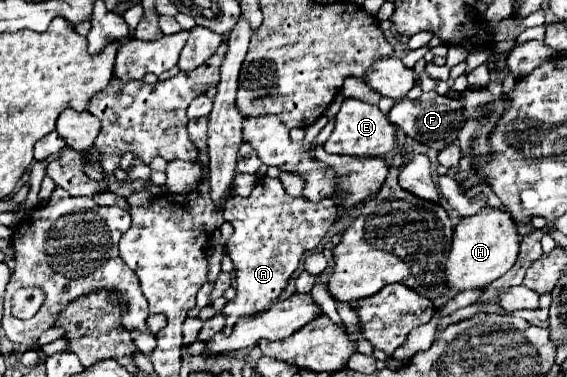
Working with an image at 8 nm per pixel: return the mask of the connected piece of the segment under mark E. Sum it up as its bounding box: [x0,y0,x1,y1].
[323,98,395,156]

